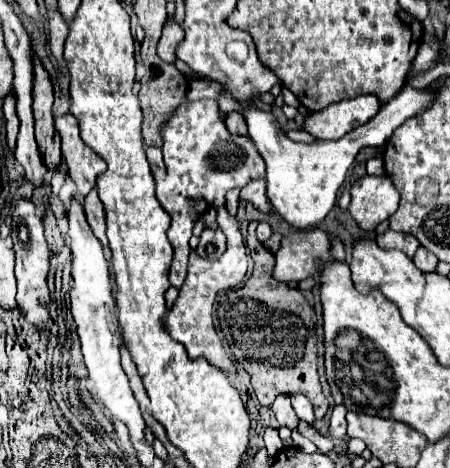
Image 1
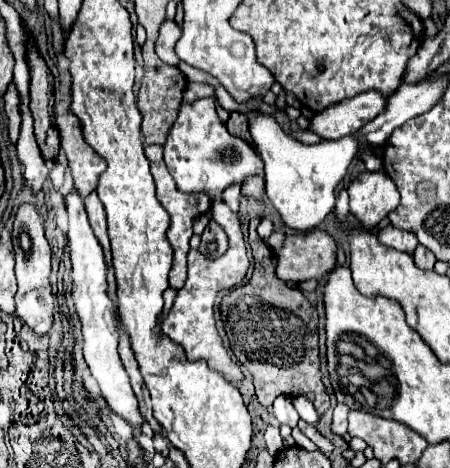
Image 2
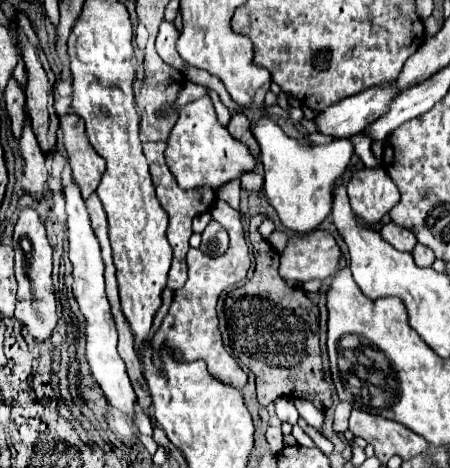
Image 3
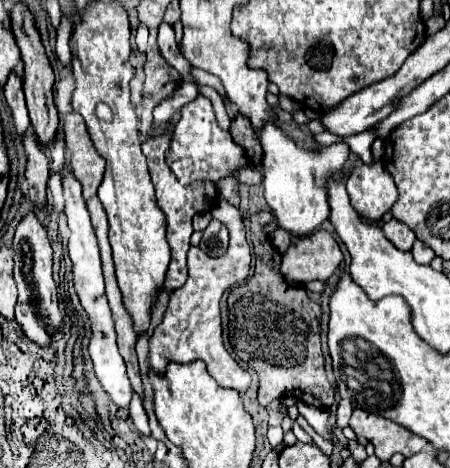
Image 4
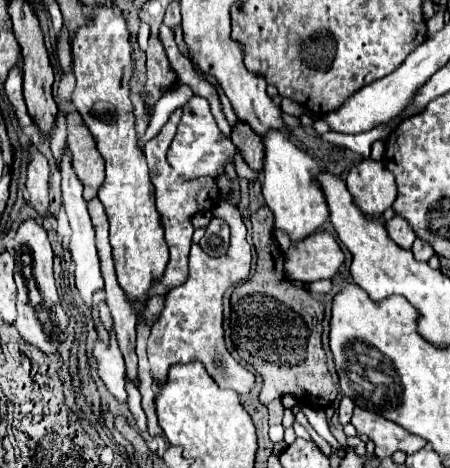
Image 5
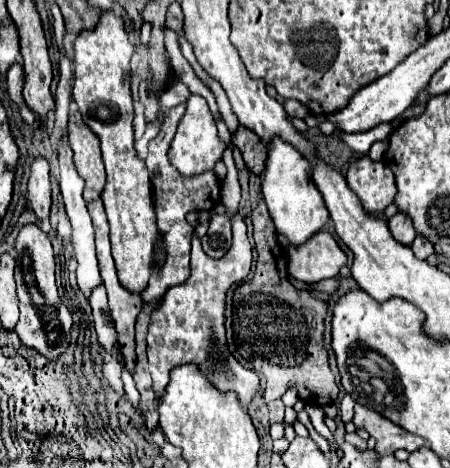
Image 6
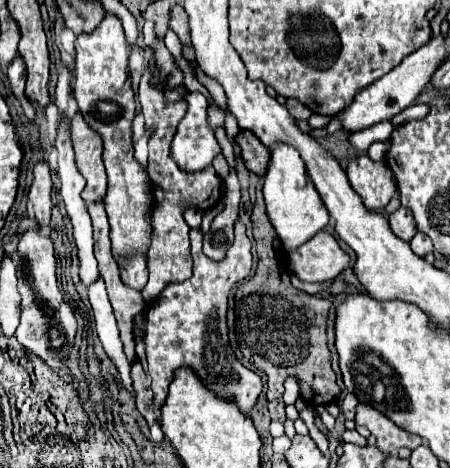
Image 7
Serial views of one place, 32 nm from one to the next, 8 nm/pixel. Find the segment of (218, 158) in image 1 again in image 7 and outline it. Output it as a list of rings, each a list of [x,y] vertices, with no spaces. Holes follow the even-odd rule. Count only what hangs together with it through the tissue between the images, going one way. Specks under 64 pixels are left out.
[[[188,92],[186,102],[188,112],[174,136],[172,158],[186,172],[196,172],[212,164],[214,156],[220,152],[220,144],[214,136],[214,130],[208,126],[208,100],[204,98],[204,94]]]

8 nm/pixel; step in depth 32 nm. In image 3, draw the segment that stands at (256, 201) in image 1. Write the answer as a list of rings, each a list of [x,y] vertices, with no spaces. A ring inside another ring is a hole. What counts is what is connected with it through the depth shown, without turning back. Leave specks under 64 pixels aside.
[[[244,172],[240,176],[242,188],[250,190],[250,192],[258,192],[262,188],[262,174],[260,172]]]

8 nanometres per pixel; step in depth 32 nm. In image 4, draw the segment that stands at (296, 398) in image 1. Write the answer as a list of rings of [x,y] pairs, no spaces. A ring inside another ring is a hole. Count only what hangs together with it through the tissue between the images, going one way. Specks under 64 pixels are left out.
[[[302,400],[296,402],[296,408],[298,408],[298,412],[308,420],[308,424],[310,424],[322,438],[328,438],[328,440],[332,442],[332,436],[330,436],[330,432],[328,432],[328,412],[326,412],[326,410],[320,410],[320,408],[316,408],[316,406],[310,406],[310,404],[302,402]]]

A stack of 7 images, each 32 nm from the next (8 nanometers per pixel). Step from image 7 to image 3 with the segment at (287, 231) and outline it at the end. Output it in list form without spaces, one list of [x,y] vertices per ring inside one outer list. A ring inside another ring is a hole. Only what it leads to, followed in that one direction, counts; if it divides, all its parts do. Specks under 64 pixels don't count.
[[[272,118],[260,120],[252,126],[260,144],[260,162],[264,164],[264,194],[276,210],[280,222],[298,234],[316,230],[332,210],[332,186],[346,170],[354,148],[350,140],[340,138],[324,146],[300,146],[294,138],[286,136]]]

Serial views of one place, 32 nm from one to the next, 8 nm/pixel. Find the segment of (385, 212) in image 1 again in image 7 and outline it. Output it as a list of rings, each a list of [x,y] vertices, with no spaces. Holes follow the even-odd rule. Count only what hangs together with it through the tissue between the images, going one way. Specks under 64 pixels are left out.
[[[368,156],[350,160],[346,174],[352,188],[362,196],[368,210],[384,208],[396,192],[396,180],[388,164],[374,162]]]

